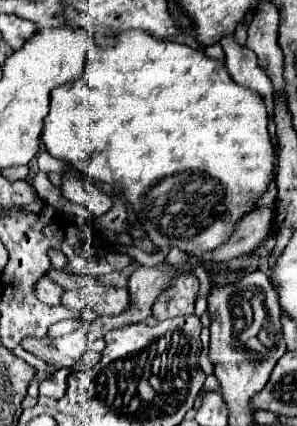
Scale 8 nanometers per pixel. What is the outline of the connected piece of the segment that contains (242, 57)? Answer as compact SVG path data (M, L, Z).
M227 36L221 40L221 46L225 50L225 66L231 74L233 80L237 80L239 86L253 90L265 100L265 108L269 114L269 134L275 150L279 152L279 140L277 140L277 130L275 130L275 114L273 114L273 86L271 80L267 80L267 74L259 68L257 56L249 48L241 48L233 36Z

